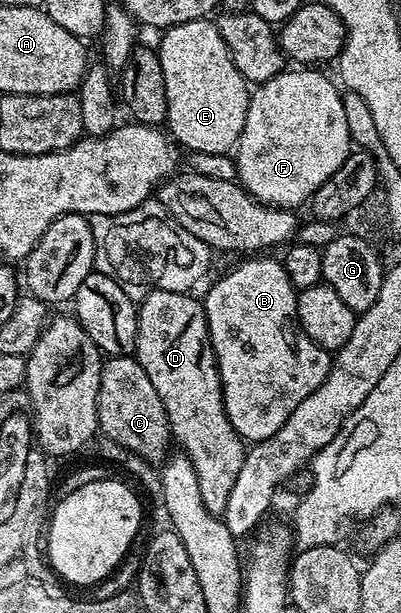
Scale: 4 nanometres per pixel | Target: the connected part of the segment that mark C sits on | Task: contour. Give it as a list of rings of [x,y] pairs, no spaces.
[[[135,356],[108,357],[103,362],[98,387],[98,429],[108,440],[118,443],[143,461],[160,463],[169,456],[168,416],[162,407],[162,399],[158,399],[158,391],[154,391],[154,383],[150,383]]]

